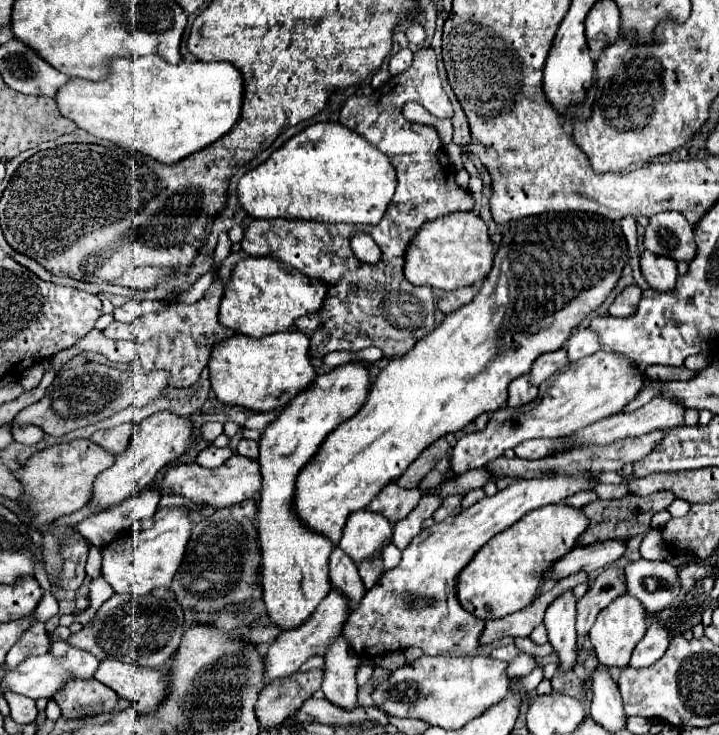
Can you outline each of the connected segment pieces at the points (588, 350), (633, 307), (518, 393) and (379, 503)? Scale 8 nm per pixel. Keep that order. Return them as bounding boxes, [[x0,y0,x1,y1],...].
[[567,327,601,361],[609,285,641,317],[507,375,537,407],[367,483,421,523]]

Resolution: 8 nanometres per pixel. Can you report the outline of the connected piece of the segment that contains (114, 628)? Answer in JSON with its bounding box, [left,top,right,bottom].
[67,595,185,667]

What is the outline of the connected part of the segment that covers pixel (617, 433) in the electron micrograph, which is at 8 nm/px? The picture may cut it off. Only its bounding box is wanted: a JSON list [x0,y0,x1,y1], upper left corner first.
[571,397,685,445]

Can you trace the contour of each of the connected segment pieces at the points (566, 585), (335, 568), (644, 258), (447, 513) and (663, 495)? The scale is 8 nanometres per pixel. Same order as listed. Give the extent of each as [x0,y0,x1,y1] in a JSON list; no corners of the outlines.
[[481,571,587,645],[329,547,365,613],[641,253,677,291],[433,495,463,523],[579,491,675,545]]

